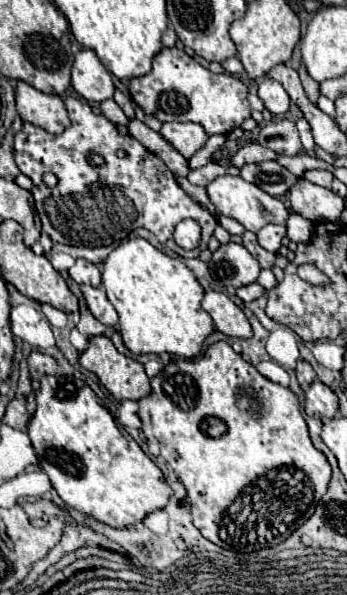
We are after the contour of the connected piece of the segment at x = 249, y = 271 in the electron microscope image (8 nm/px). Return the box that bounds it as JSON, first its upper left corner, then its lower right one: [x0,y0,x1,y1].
[208,243,260,287]

